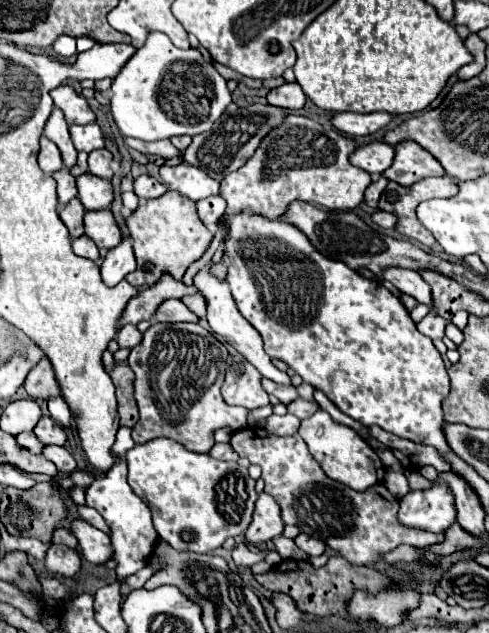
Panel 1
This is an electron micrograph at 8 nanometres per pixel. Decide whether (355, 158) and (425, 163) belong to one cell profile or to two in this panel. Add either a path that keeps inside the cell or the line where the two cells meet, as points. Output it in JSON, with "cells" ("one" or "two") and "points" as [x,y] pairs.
{"cells":"two","points":[[384,174],[384,171],[386,171],[386,169],[390,167],[392,161],[394,160],[395,146]]}

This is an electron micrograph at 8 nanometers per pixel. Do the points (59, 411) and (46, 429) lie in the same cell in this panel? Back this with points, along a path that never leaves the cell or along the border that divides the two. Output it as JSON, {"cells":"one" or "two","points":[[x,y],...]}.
{"cells":"two","points":[[50,416],[52,419],[54,419],[54,421],[57,421],[63,428],[67,429]]}

